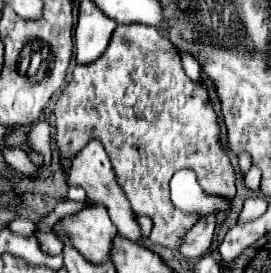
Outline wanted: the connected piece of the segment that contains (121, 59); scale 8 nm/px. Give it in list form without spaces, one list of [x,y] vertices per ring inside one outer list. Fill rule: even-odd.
[[[120,24],[112,34],[106,52],[98,60],[74,68],[72,80],[54,106],[54,118],[54,138],[60,162],[76,158],[80,148],[84,148],[90,140],[102,142],[116,170],[118,184],[124,188],[134,212],[138,216],[148,216],[154,222],[154,230],[150,234],[152,244],[178,248],[182,236],[194,226],[194,222],[198,222],[198,216],[182,214],[170,202],[168,182],[174,172],[182,168],[194,170],[198,176],[198,184],[202,184],[208,194],[236,194],[236,172],[220,140],[220,124],[210,102],[210,94],[204,84],[192,82],[186,76],[180,64],[178,50],[156,28],[142,24]]]

